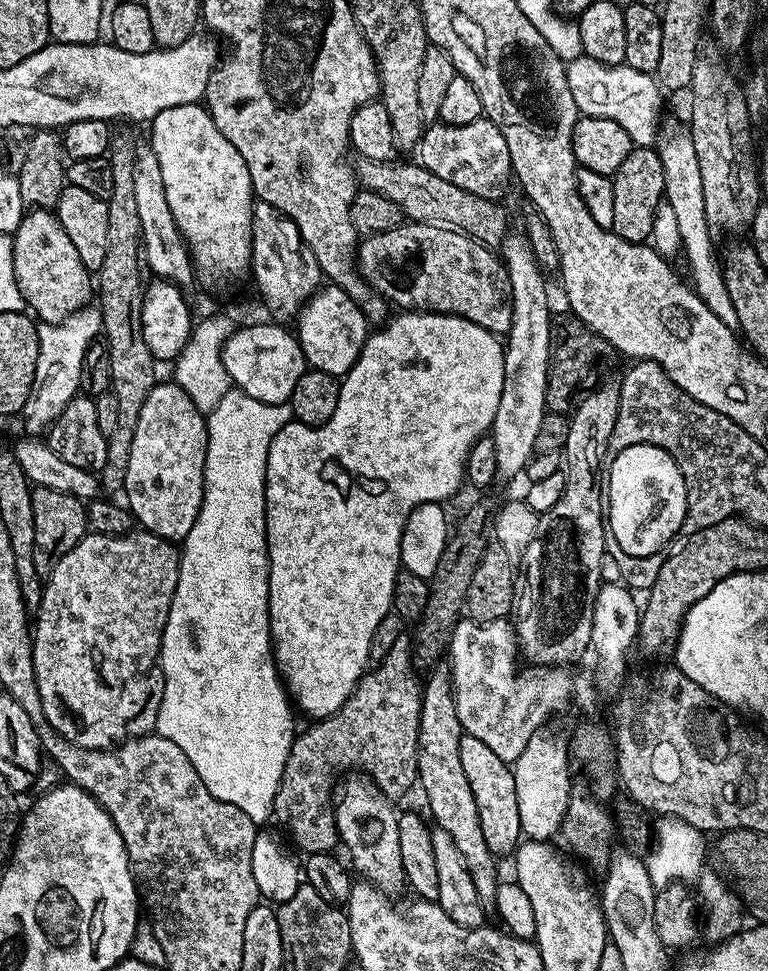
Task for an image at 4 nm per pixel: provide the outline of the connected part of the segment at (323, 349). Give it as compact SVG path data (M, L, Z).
M329 283L319 287L305 301L294 324L294 335L300 342L308 368L317 368L326 374L342 378L356 365L362 354L362 346L370 335L370 322L364 317L360 305L354 302L354 298L350 298L350 294L346 294L346 290Z

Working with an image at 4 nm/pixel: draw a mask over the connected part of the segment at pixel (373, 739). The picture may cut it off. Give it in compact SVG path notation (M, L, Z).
M402 634L398 642L394 642L390 654L386 654L386 658L382 658L380 664L365 671L354 686L350 698L346 698L344 705L333 716L313 723L316 725L306 729L305 732L303 729L292 741L286 766L282 770L278 794L274 798L272 814L275 823L280 823L288 831L287 839L293 845L296 843L304 854L332 852L337 847L334 785L341 774L349 770L359 770L368 779L373 780L382 790L382 794L393 802L399 801L399 796L406 795L408 787L417 783L416 763L418 762L422 684L419 679L416 681L416 675L418 675L418 669L412 659L412 637Z

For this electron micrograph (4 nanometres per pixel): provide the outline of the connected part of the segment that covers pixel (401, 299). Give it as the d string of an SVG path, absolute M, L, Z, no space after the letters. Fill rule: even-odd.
M401 222L397 228L365 235L359 241L355 261L360 276L372 287L373 292L395 307L397 304L397 309L446 312L449 316L466 318L487 332L506 334L512 325L510 278L503 259L492 252L495 251L489 245L480 244L472 236L455 228L437 223Z

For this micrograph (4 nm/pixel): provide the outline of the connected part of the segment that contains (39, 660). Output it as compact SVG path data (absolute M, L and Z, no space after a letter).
M133 530L126 536L103 536L100 532L85 534L73 548L54 566L51 576L47 577L42 602L34 616L32 634L32 657L34 658L34 674L38 694L42 698L42 714L46 722L62 738L80 748L114 748L125 740L135 740L138 736L146 736L156 732L158 710L162 706L164 693L164 671L160 669L160 647L162 634L168 621L168 611L172 605L172 595L178 586L180 573L181 549L173 541L164 540L152 532Z

